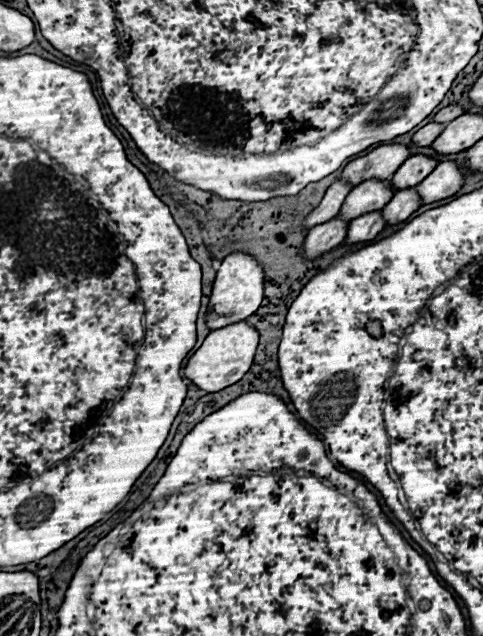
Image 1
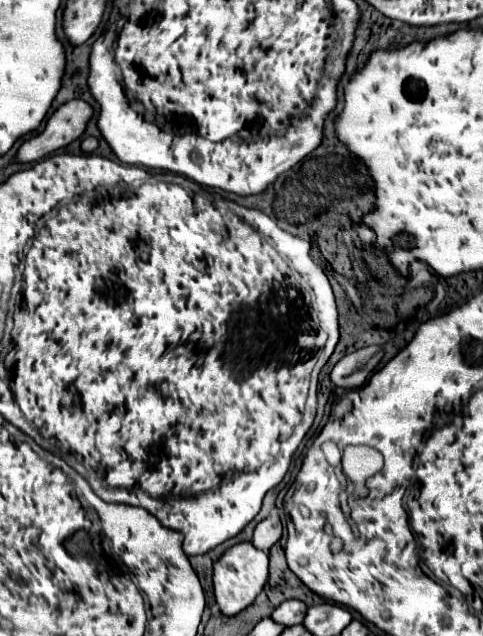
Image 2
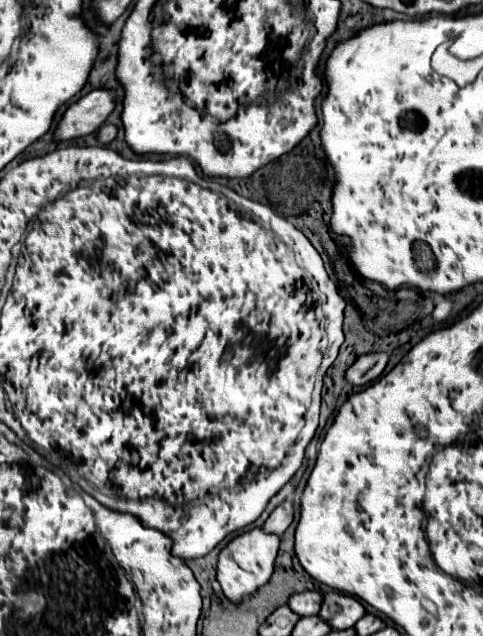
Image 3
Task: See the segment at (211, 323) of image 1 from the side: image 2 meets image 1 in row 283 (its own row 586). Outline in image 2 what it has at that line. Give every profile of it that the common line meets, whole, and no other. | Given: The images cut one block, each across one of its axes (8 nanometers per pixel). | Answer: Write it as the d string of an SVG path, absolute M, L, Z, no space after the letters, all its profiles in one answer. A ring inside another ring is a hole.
M240 542L228 548L214 564L214 596L216 604L226 616L234 616L250 606L262 592L268 580L268 554L256 548L252 542Z

